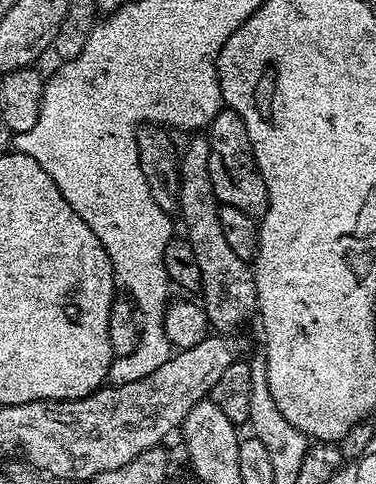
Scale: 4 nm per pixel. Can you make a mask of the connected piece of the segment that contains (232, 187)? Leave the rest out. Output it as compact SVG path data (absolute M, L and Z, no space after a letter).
M223 108L210 121L208 137L210 140L208 176L212 180L212 188L219 203L240 208L240 212L248 212L255 220L261 219L266 209L270 207L268 188L264 184L264 176L258 171L252 144L248 140L248 128L244 128L244 120L240 120L235 110Z

